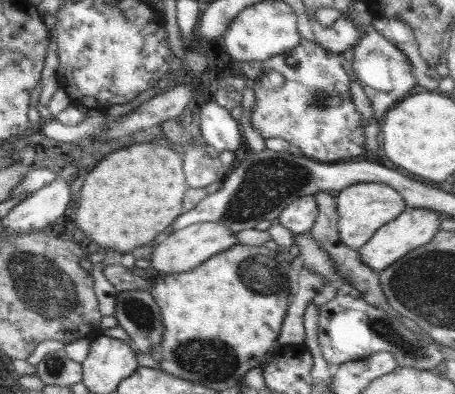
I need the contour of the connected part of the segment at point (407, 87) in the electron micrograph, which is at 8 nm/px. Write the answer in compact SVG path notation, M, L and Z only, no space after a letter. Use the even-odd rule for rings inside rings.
M371 27L360 38L360 41L353 46L352 68L356 74L356 80L364 89L370 106L374 111L372 124L380 122L386 111L390 110L393 105L404 98L404 94L412 92L412 88L416 86L416 77L412 73L412 65L408 61L408 57L394 44L386 41L384 36L375 32Z

